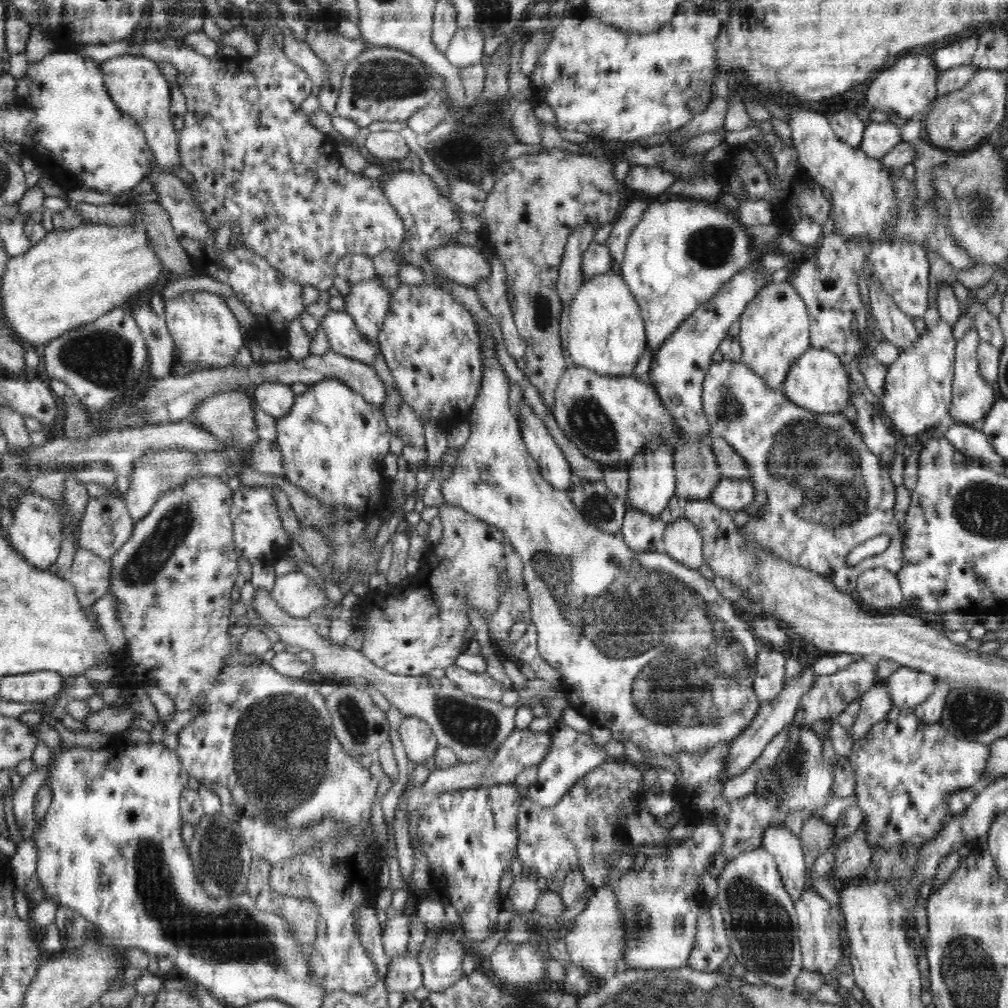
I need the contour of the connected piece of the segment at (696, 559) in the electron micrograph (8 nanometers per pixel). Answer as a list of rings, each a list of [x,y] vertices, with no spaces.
[[[678,517],[664,529],[661,549],[670,557],[692,569],[704,564],[704,543],[696,526],[686,517]]]

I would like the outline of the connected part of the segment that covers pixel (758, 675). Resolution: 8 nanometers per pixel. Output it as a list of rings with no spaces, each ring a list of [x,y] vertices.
[[[774,648],[760,650],[756,658],[754,688],[760,703],[772,700],[784,688],[786,671],[784,662],[787,656]]]

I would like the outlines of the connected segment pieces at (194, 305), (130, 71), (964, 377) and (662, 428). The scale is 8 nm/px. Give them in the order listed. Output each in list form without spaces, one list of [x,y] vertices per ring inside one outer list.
[[[186,291],[165,301],[165,321],[177,352],[175,364],[194,364],[198,371],[204,366],[227,367],[244,346],[245,334],[222,295],[210,291]]]
[[[121,55],[110,58],[100,65],[104,75],[104,86],[116,107],[132,118],[144,131],[148,147],[154,154],[156,164],[163,172],[175,174],[175,169],[184,167],[180,157],[177,132],[169,110],[171,87],[167,78],[160,72],[158,61],[136,55]]]
[[[974,325],[966,331],[964,337],[960,339],[955,348],[955,378],[952,384],[952,400],[948,412],[939,422],[938,427],[934,428],[933,434],[943,435],[945,430],[952,422],[965,423],[969,425],[980,425],[988,411],[994,404],[994,388],[983,380],[979,374],[980,369],[977,361],[977,346],[980,337]]]
[[[574,365],[565,369],[560,376],[555,388],[554,402],[552,412],[565,436],[574,442],[586,457],[600,462],[603,468],[620,467],[621,469],[628,469],[632,457],[648,443],[653,445],[654,443],[668,441],[672,445],[673,452],[673,446],[677,440],[684,437],[684,434],[677,430],[675,421],[658,396],[656,389],[642,384],[636,376],[624,376],[622,378],[600,376],[584,366]]]

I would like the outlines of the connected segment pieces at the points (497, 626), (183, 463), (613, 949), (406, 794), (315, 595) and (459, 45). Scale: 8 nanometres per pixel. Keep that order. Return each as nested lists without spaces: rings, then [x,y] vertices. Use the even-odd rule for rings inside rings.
[[[525,587],[509,591],[501,598],[498,611],[488,620],[490,641],[506,640],[511,628],[518,622],[526,626],[533,622],[530,609],[530,596]]]
[[[168,448],[168,450],[147,450],[140,458],[130,465],[129,488],[123,499],[132,522],[136,524],[142,520],[155,505],[158,497],[168,489],[183,486],[192,477],[206,475],[206,477],[220,477],[230,464],[230,455],[226,452],[192,452],[183,448]]]
[[[606,886],[593,888],[585,909],[575,918],[573,929],[564,938],[571,960],[601,982],[626,970],[621,963],[623,926],[614,891]]]
[[[514,729],[510,736],[502,743],[496,752],[496,756],[490,762],[478,761],[474,763],[458,763],[447,769],[434,769],[429,774],[427,780],[419,786],[408,785],[404,788],[400,799],[405,800],[405,808],[419,810],[425,813],[428,804],[438,798],[442,792],[457,791],[474,787],[489,787],[492,785],[513,784],[516,775],[524,768],[540,764],[550,750],[552,742],[552,730],[546,732],[536,732],[530,729]]]
[[[302,571],[277,576],[271,594],[277,606],[294,618],[307,618],[329,603],[325,592]]]
[[[476,26],[459,28],[444,53],[452,65],[480,63],[484,56],[484,33]]]

